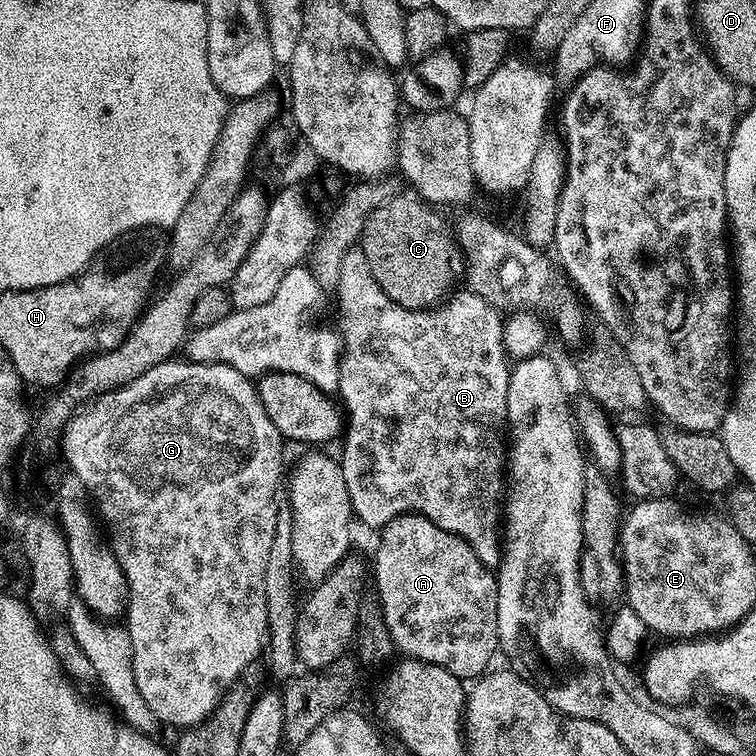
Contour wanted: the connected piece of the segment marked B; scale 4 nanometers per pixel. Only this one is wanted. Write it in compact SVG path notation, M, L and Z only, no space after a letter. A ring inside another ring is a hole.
M356 246L349 248L340 262L340 278L335 288L336 300L340 303L340 316L344 319L341 324L338 324L342 345L338 396L344 399L343 411L347 415L348 412L352 415L349 420L348 417L346 420L346 435L343 437L343 440L345 439L344 449L338 452L338 459L342 478L346 482L348 500L352 503L353 517L361 520L366 526L379 530L391 522L395 516L401 514L424 516L430 522L434 522L434 526L455 536L461 536L476 551L476 555L483 564L499 565L502 536L498 529L502 524L502 493L506 488L506 452L503 447L500 449L500 432L502 436L502 429L505 427L508 415L506 390L508 389L510 368L506 363L498 365L496 372L492 369L492 360L498 359L499 356L501 358L502 350L498 341L498 322L496 324L496 316L492 313L491 306L488 305L489 301L478 295L477 292L463 290L464 292L453 291L447 299L435 305L434 310L398 306L393 300L386 298L382 286L378 286L378 282L374 282L374 274L370 274L366 254Z

